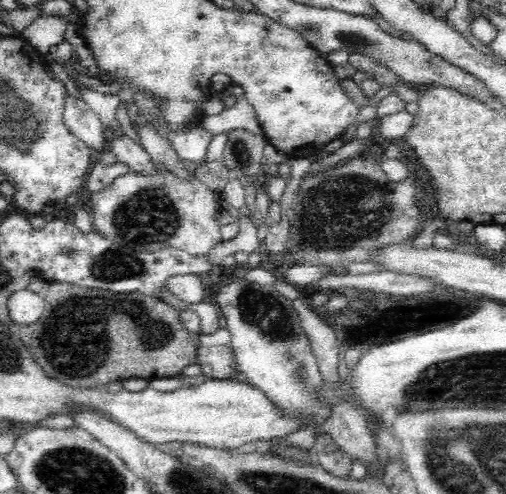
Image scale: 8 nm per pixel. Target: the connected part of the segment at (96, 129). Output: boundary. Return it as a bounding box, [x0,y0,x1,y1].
[65,96,109,152]

